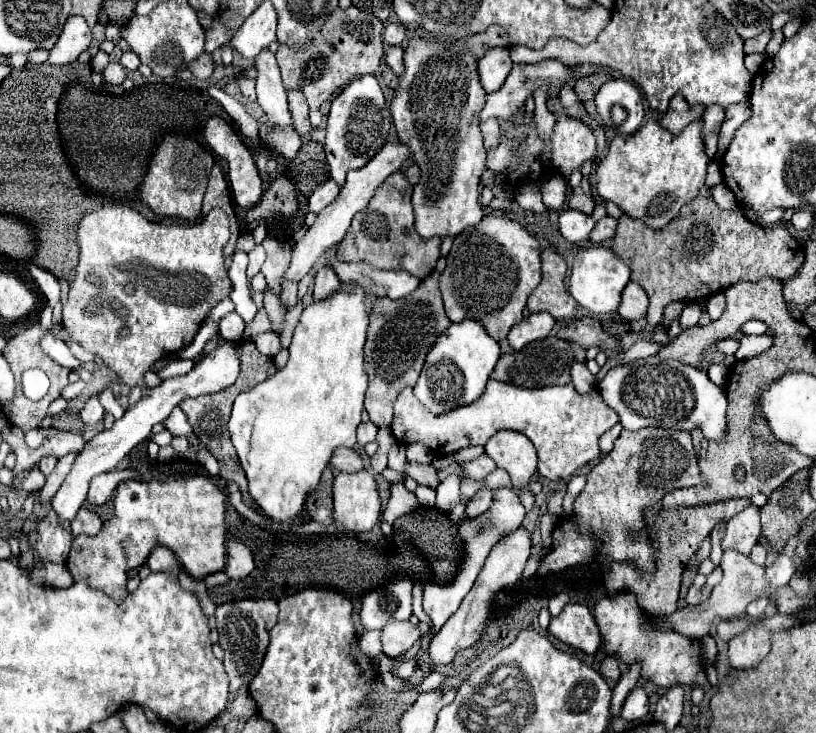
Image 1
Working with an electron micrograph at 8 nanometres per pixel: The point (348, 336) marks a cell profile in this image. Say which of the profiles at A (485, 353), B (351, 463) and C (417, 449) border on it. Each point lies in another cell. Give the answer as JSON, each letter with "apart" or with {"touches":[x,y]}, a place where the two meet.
{"A":"apart","B":{"touches":[333,452]},"C":"apart"}

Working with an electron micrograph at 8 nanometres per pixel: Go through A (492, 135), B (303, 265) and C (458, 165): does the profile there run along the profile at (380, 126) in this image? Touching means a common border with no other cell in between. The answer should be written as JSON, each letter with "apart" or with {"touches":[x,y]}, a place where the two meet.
{"A":"apart","B":{"touches":[365,164]},"C":{"touches":[388,109]}}

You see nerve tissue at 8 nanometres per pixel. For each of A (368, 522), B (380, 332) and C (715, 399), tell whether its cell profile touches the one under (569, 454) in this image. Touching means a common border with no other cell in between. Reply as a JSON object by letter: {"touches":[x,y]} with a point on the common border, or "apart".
{"A":"apart","B":{"touches":[395,402]},"C":{"touches":[608,405]}}

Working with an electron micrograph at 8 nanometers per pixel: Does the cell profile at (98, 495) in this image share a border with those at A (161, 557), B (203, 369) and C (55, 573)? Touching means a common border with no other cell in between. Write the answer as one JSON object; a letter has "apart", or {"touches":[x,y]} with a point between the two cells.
{"A":"apart","B":{"touches":[93,478]},"C":"apart"}

